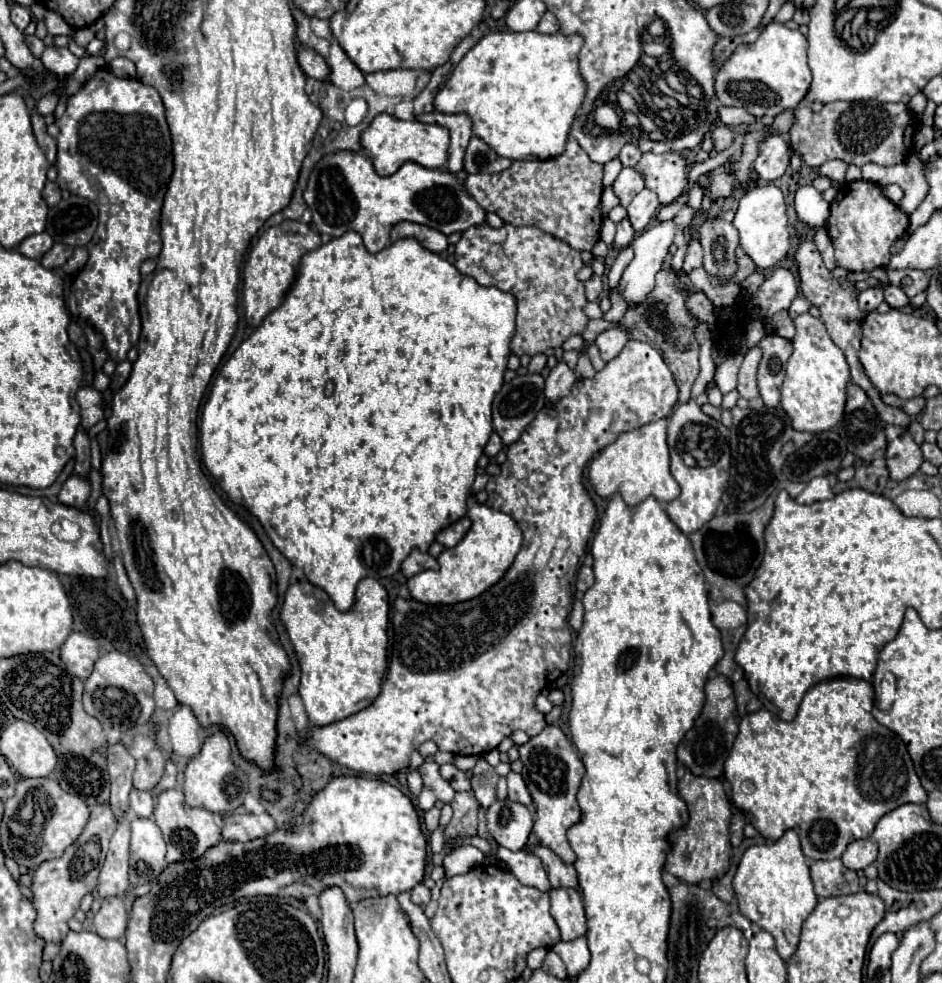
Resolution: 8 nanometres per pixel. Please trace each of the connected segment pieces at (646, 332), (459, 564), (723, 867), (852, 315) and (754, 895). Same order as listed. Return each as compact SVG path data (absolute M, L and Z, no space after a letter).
M668 269L660 271L656 275L656 287L652 289L648 301L632 307L632 311L626 311L626 315L618 323L610 323L610 327L620 325L622 329L626 329L626 333L632 339L652 345L662 355L662 359L666 361L666 365L670 367L678 383L678 389L680 389L678 401L684 403L690 399L690 387L698 377L698 343L692 331L692 327L696 325L696 319L686 311L684 295L678 289L686 289L686 285L678 279L678 275Z
M468 497L468 517L472 519L470 531L454 549L446 549L438 557L440 569L422 571L408 579L410 595L416 601L424 601L426 605L454 605L474 599L496 585L512 565L522 545L522 531L516 521L506 513L476 503L474 497Z
M684 773L678 783L678 795L684 799L690 811L690 821L684 827L682 835L670 835L672 851L666 857L664 869L676 875L680 881L698 885L702 881L716 881L726 875L730 869L730 799L724 791L720 779L694 777L692 773Z
M800 237L800 245L798 245L796 253L794 253L794 259L796 259L796 265L798 265L800 289L802 289L804 297L820 309L822 321L824 321L824 325L826 325L826 329L828 329L830 339L844 351L844 357L846 357L848 367L850 367L852 381L854 381L856 385L860 385L860 387L868 393L868 397L872 399L872 403L874 403L874 407L876 407L876 411L878 411L878 415L880 415L880 419L882 419L884 423L896 425L896 427L902 427L902 429L908 429L910 423L912 423L912 417L906 415L902 409L888 407L888 405L882 403L878 391L872 387L872 383L868 381L868 377L866 377L864 371L862 371L862 363L858 361L858 349L860 349L860 337L862 337L862 329L860 329L858 321L860 321L862 315L860 315L858 301L856 301L856 289L854 289L848 281L834 279L834 277L830 275L830 271L828 271L828 269L824 267L824 263L822 263L820 251L818 251L816 245L814 245L810 239L806 239L806 237Z
M790 829L782 835L782 839L774 843L754 845L746 849L732 879L732 885L740 913L750 921L758 923L764 931L768 931L776 939L776 949L780 957L784 961L790 961L800 943L802 923L818 903L798 835Z

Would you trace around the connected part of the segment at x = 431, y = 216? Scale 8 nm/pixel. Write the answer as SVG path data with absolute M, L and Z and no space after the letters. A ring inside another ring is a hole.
M350 151L324 155L316 163L304 191L304 201L312 211L312 223L320 233L342 237L348 231L356 231L370 253L388 247L390 231L400 221L434 227L446 237L466 231L472 225L486 223L486 211L476 205L474 197L468 197L464 183L460 183L452 173L428 169L410 161L394 175L380 177L366 155Z

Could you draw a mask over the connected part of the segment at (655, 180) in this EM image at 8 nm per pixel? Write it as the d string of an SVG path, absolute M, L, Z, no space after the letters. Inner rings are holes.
M644 153L636 163L648 189L658 193L660 203L672 203L686 187L686 161L678 153Z

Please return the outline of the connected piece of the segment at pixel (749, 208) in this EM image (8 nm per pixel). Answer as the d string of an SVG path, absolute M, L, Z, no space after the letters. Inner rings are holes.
M776 185L754 187L752 191L746 191L744 197L740 199L740 205L738 205L738 211L736 211L736 217L732 223L740 233L740 247L756 263L758 269L774 267L790 249L784 195Z

